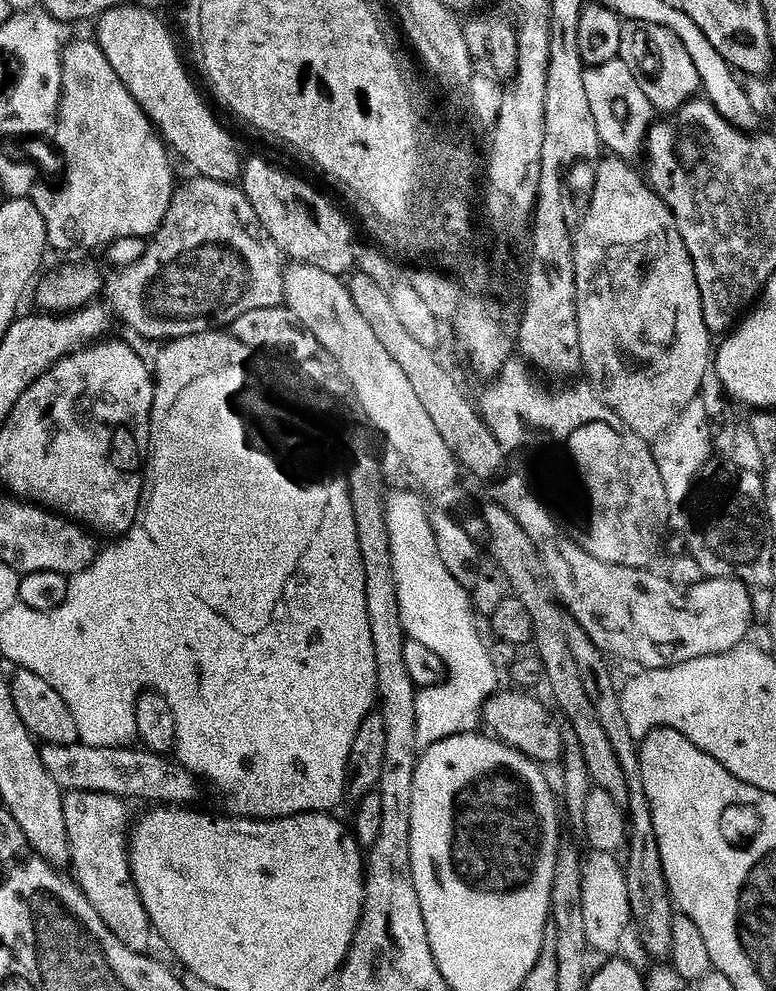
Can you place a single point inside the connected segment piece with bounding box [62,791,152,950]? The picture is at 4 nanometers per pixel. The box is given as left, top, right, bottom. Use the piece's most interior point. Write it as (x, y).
(96, 823)

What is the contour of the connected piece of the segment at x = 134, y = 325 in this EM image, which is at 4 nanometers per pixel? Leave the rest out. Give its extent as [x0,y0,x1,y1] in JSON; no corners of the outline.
[106,175,286,342]

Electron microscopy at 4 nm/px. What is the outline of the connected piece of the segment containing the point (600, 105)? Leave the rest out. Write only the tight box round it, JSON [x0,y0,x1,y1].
[583,57,654,152]

